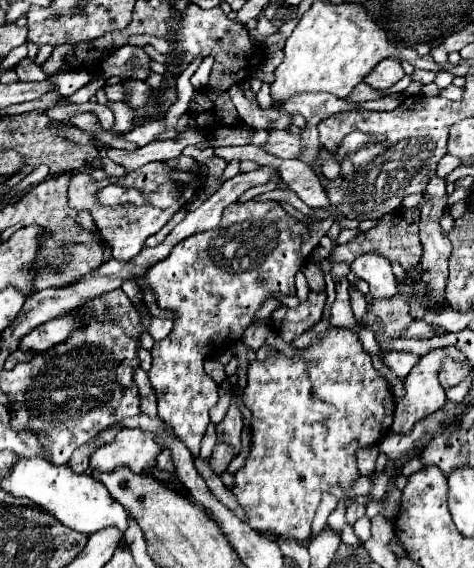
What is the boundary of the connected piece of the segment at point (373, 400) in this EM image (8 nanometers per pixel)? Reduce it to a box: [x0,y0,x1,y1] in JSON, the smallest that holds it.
[233,265,449,541]

